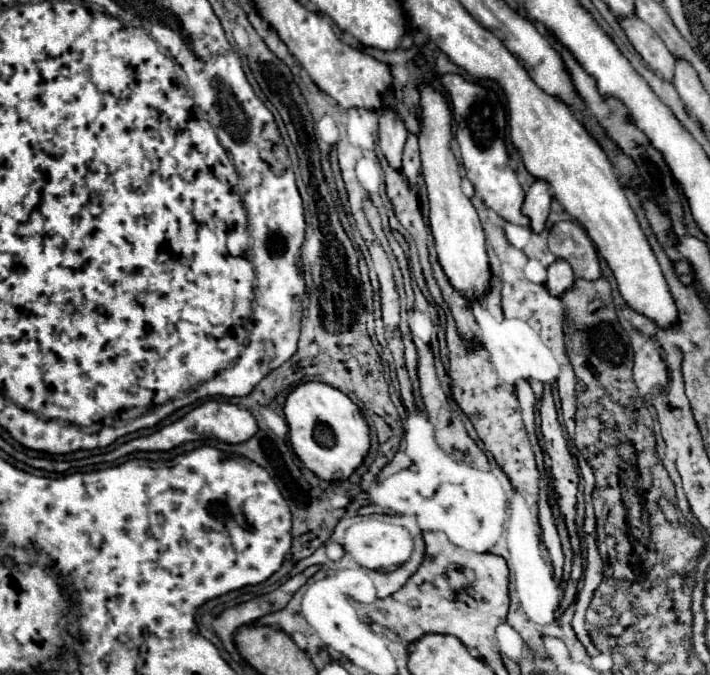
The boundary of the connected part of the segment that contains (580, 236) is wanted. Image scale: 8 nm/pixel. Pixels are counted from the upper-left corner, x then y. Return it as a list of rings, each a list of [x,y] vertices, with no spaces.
[[[559,221],[549,229],[549,251],[567,261],[575,277],[597,279],[601,277],[601,267],[597,251],[585,233],[585,229],[575,221]]]

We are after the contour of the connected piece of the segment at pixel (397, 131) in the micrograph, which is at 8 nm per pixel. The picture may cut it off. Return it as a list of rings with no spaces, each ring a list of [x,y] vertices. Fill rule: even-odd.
[[[385,111],[379,119],[379,149],[383,151],[391,169],[401,171],[401,157],[403,147],[407,141],[407,129],[403,121],[395,121],[391,111]]]

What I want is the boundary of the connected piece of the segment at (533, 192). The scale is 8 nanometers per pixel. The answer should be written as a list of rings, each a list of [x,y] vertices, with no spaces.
[[[537,179],[531,189],[525,195],[525,203],[523,203],[523,213],[525,217],[529,217],[529,227],[533,233],[541,233],[545,229],[545,221],[547,221],[547,213],[549,213],[549,205],[551,205],[551,191],[549,185],[541,179]]]

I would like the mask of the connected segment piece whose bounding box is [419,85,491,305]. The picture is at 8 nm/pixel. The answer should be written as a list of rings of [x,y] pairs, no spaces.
[[[429,85],[421,87],[421,109],[423,109],[423,117],[421,117],[419,149],[421,149],[421,161],[423,161],[423,179],[425,179],[429,203],[431,203],[429,225],[435,237],[435,249],[439,255],[439,263],[451,281],[451,287],[465,299],[467,305],[473,305],[475,301],[481,301],[491,287],[491,269],[489,269],[485,233],[473,203],[461,191],[459,163],[455,161],[453,151],[449,147],[453,139],[451,111],[443,95]]]

